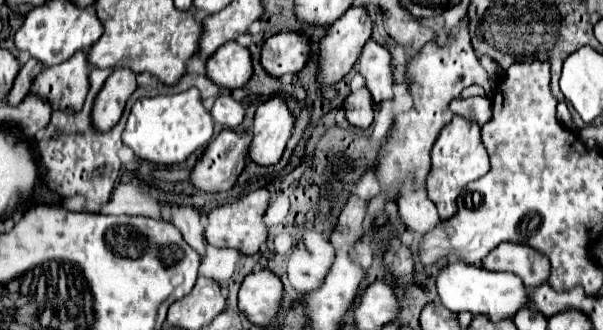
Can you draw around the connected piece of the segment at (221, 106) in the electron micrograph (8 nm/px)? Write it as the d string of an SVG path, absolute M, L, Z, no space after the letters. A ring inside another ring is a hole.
M218 96L210 114L212 114L214 122L228 126L228 128L236 128L244 118L244 108L232 96Z

